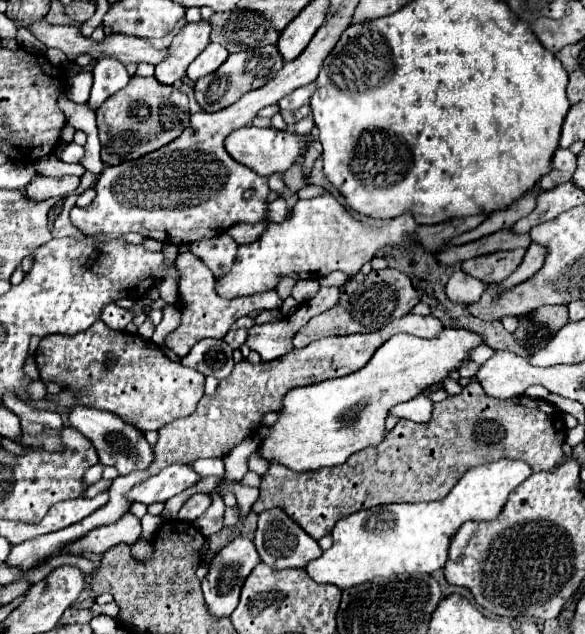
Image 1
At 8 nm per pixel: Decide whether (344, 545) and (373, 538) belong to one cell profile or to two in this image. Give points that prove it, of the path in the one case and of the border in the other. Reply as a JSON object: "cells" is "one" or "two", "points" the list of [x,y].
{"cells":"one","points":[[358,536]]}

